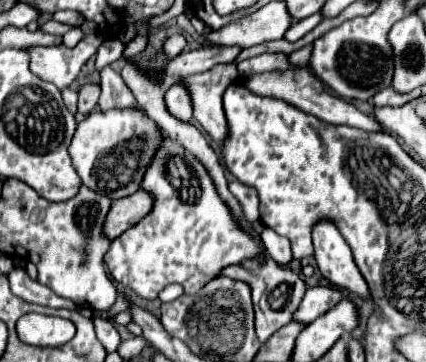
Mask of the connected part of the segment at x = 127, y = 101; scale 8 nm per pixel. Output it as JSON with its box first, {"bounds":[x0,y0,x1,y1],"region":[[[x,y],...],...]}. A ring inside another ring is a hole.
{"bounds":[98,66,140,110],"region":[[[110,66],[100,70],[102,76],[102,94],[98,100],[100,110],[112,110],[112,108],[140,108],[136,98],[132,96],[130,88],[122,80],[118,72],[114,72]]]}

